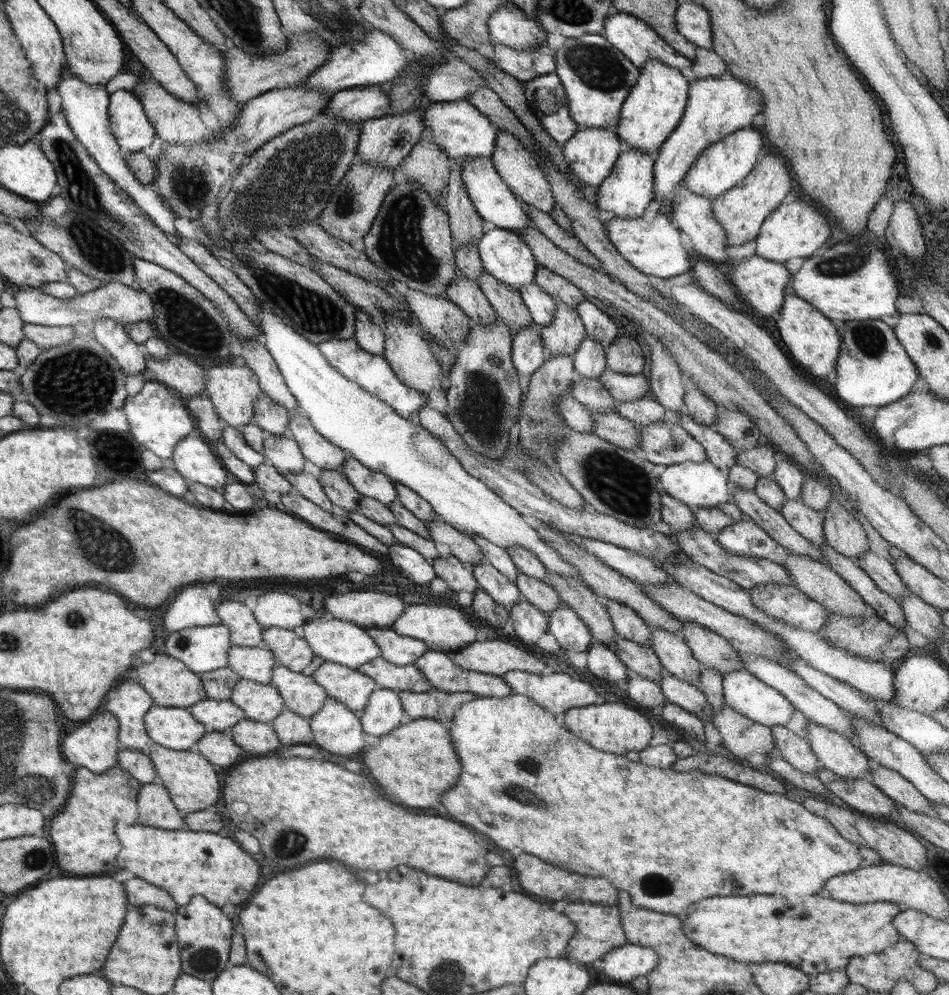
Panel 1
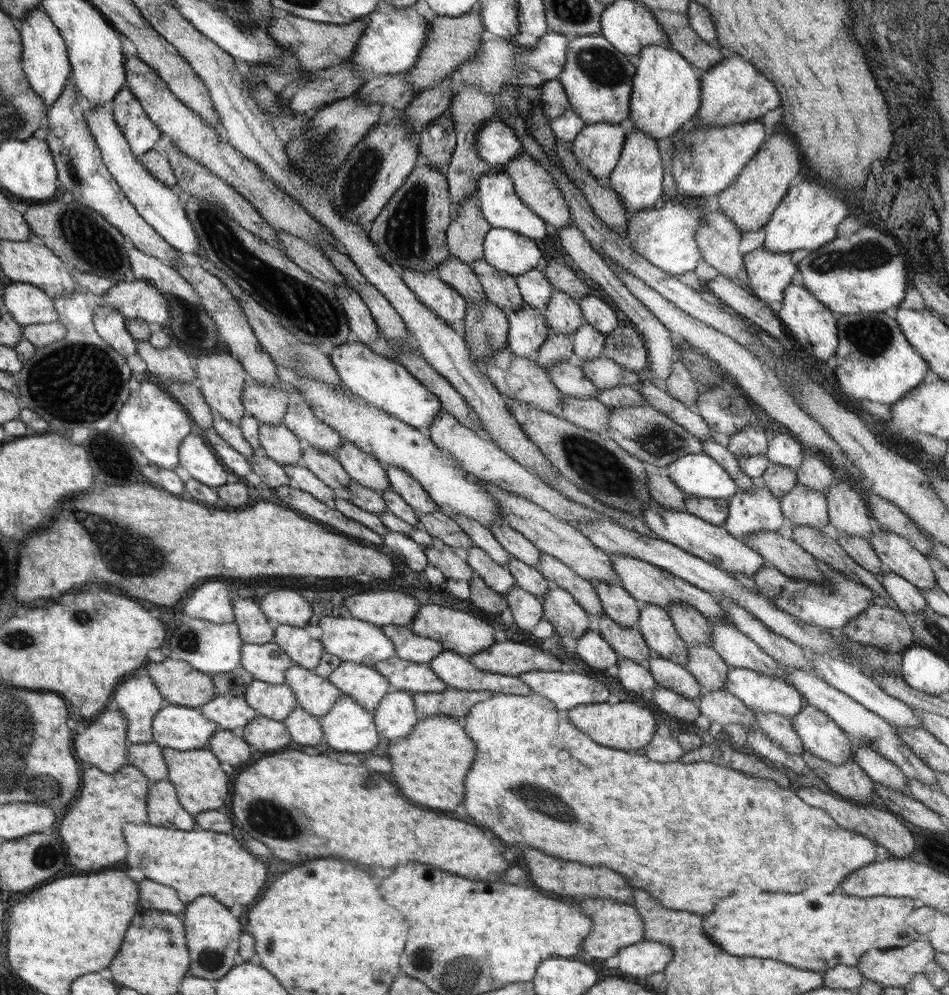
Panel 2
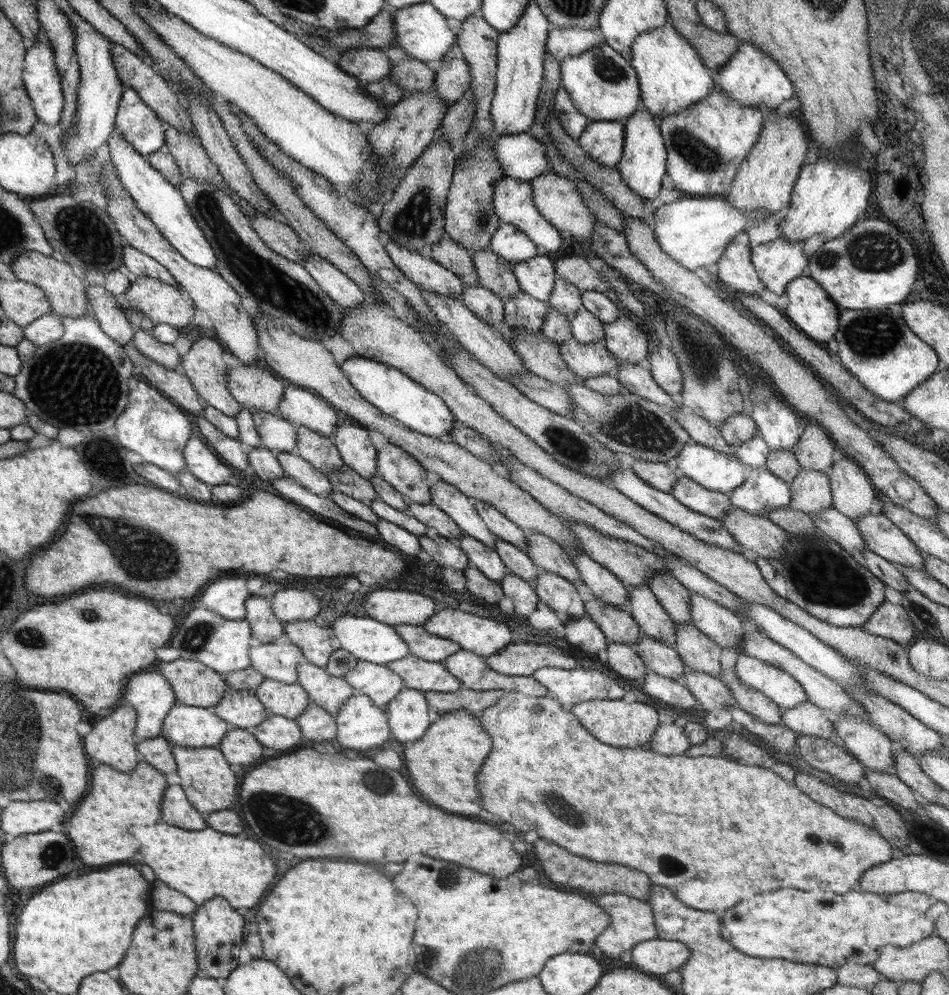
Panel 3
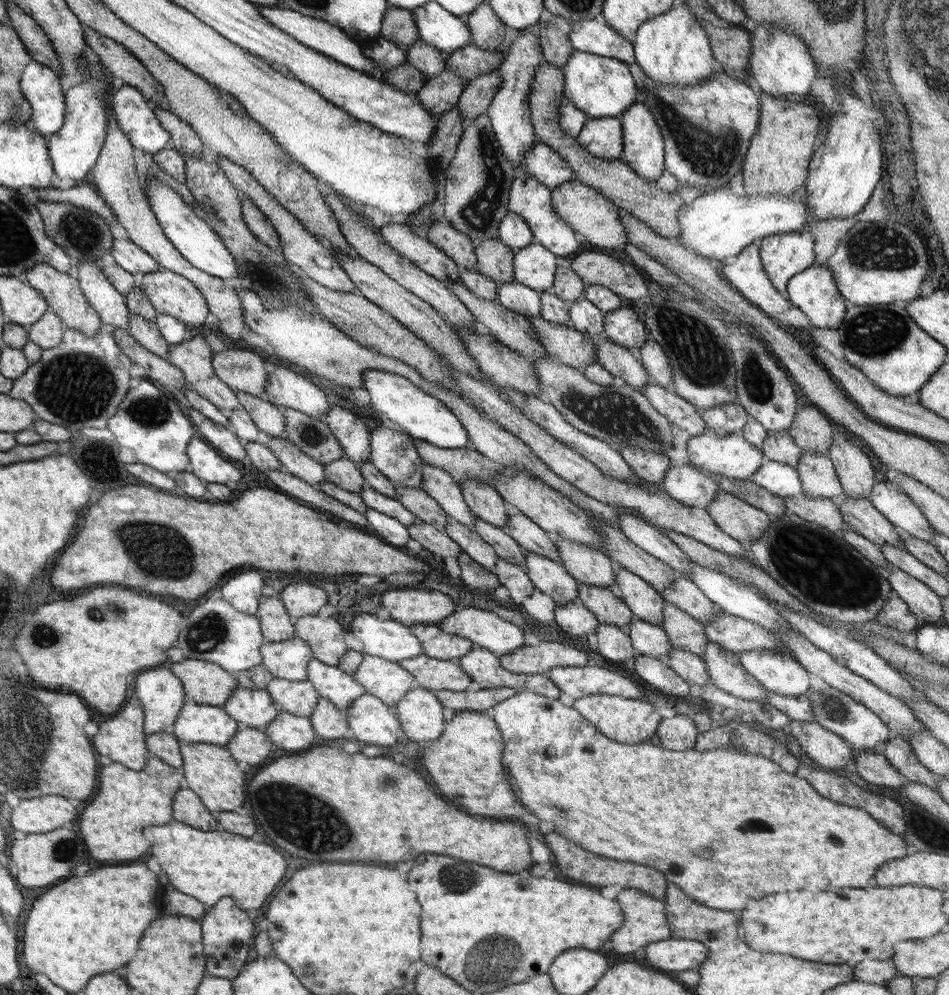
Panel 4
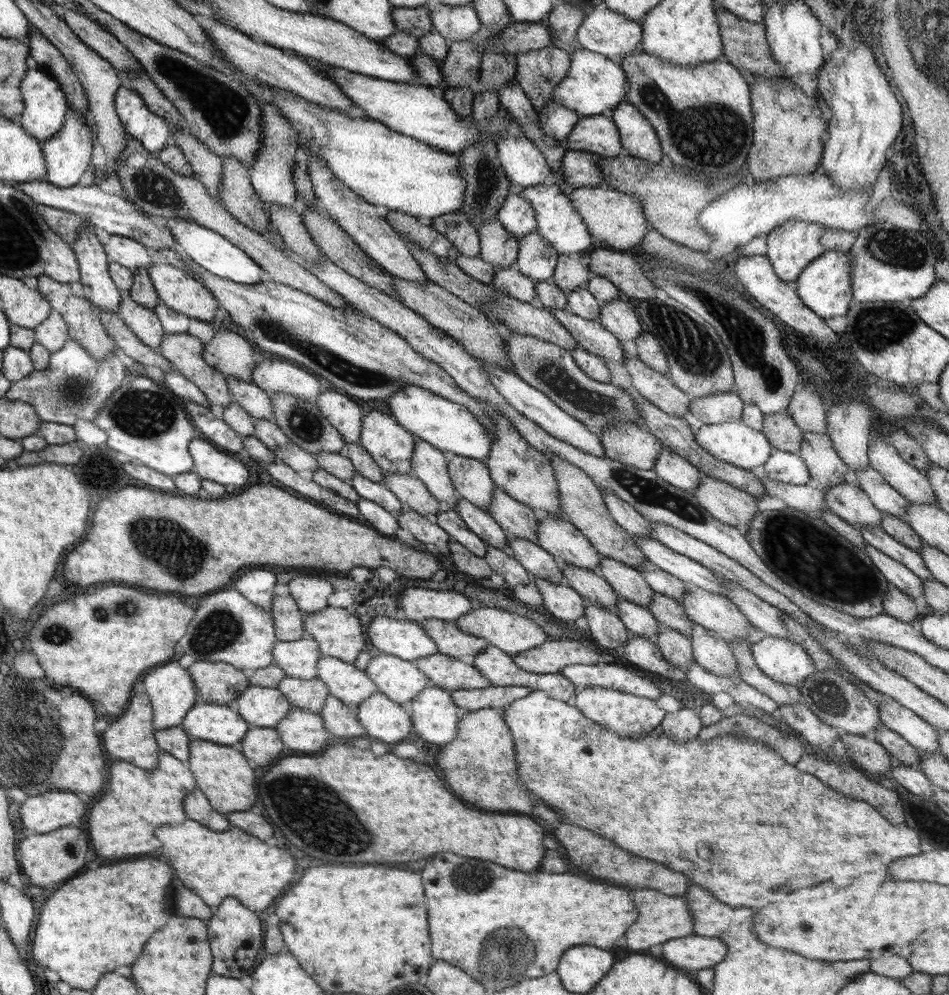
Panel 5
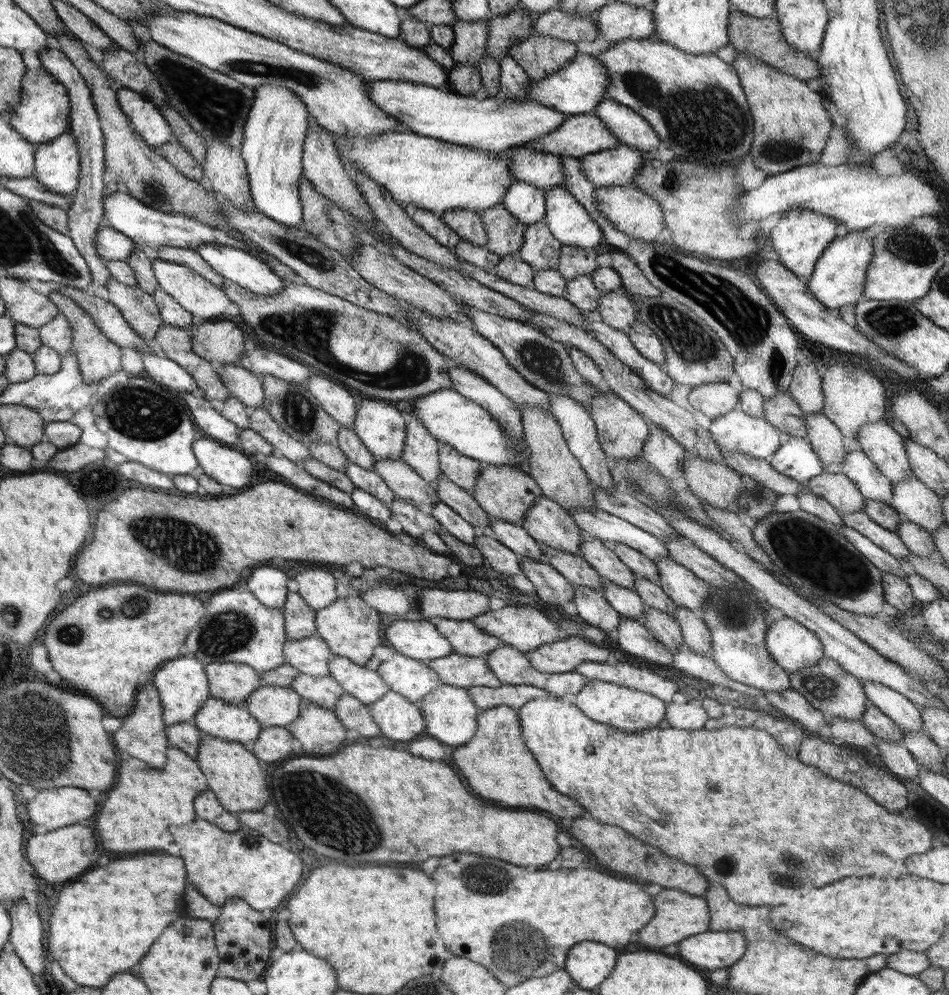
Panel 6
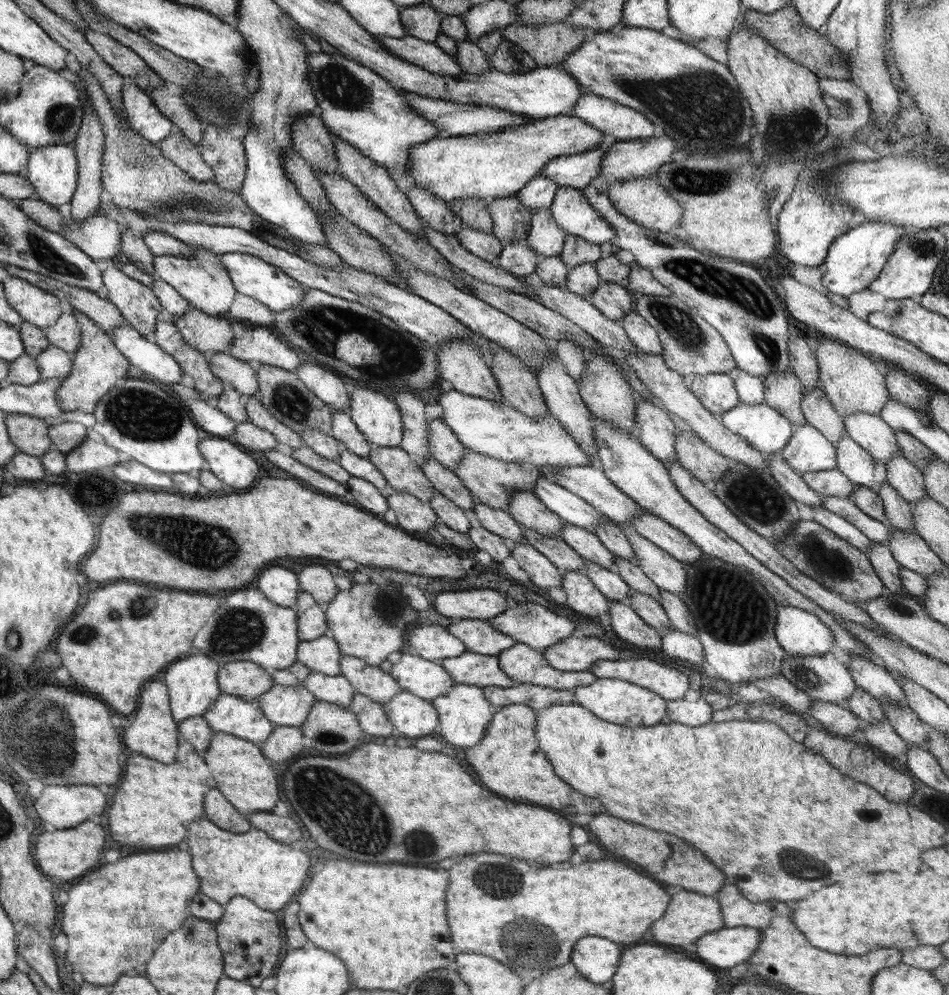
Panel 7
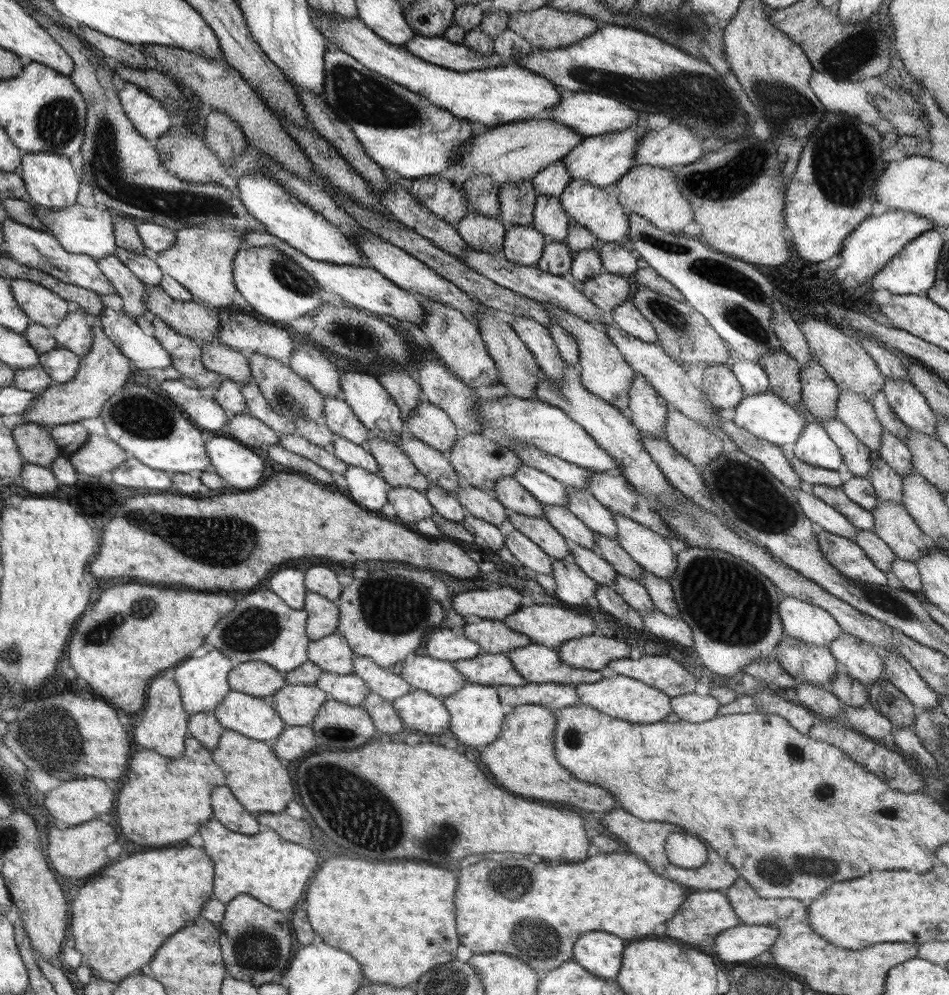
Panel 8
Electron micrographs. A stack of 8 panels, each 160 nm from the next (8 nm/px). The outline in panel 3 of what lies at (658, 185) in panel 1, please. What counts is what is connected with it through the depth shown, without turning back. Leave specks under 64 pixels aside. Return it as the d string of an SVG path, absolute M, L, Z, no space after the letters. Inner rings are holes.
M740 42L738 52L732 55L728 62L716 72L714 81L721 92L742 106L756 107L764 102L764 106L768 108L779 109L782 102L794 96L794 88L790 80L786 78L786 74L780 70L780 65L752 43Z

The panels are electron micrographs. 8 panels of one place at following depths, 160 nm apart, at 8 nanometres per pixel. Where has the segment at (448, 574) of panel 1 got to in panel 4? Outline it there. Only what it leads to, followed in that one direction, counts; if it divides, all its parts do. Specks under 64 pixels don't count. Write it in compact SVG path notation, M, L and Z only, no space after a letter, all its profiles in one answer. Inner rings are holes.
M427 523L410 525L408 533L411 538L422 544L424 550L438 554L443 559L446 556L457 557L461 553L461 548L446 533Z

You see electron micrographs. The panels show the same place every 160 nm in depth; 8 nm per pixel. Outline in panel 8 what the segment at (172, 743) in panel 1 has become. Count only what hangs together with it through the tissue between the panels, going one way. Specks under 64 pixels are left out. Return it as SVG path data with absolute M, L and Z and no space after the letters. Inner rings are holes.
M240 691L228 693L213 713L224 728L260 742L275 742L286 726L266 698Z

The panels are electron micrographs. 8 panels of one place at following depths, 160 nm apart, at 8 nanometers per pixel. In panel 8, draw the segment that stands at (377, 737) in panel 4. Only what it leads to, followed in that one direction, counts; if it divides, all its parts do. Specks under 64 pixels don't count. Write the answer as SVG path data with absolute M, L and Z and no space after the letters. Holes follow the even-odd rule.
M413 689L406 696L391 702L403 722L403 728L422 734L447 734L451 713L444 706L443 699Z

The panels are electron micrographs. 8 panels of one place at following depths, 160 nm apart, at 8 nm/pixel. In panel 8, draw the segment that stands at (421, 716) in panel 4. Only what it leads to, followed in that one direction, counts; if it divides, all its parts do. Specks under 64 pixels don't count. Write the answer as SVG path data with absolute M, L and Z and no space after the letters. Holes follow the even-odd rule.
M467 683L458 692L443 697L444 706L451 713L450 726L446 736L454 736L464 746L485 747L500 738L499 734L506 722L509 708L501 702L494 686Z

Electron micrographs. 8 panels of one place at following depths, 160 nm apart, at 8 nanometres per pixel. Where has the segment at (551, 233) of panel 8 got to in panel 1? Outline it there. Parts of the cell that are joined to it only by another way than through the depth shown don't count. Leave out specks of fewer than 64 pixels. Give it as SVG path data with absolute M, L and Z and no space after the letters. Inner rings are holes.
M531 282L531 284L523 286L519 293L534 318L534 324L543 328L555 320L556 299L548 294L542 286Z

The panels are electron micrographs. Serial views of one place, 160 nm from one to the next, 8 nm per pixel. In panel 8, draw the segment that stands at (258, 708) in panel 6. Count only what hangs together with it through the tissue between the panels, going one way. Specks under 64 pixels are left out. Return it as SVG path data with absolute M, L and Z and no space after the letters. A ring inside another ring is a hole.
M286 684L278 693L266 698L272 707L283 718L288 726L311 726L318 714L321 704L328 700L328 695L315 684Z

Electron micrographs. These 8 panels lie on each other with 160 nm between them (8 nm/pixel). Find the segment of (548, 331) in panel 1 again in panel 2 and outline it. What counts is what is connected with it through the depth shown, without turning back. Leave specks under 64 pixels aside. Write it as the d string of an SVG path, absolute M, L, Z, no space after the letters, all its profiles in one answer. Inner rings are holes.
M561 290L552 293L551 302L544 306L542 314L546 315L553 334L571 335L586 323L578 300L570 298Z

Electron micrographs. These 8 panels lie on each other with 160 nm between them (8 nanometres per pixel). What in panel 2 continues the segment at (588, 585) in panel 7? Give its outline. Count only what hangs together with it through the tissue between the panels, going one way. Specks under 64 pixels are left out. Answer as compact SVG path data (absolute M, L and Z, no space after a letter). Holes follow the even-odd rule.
M620 657L616 665L618 667L618 682L624 686L626 692L642 694L646 690L654 690L659 687L646 665L623 657Z

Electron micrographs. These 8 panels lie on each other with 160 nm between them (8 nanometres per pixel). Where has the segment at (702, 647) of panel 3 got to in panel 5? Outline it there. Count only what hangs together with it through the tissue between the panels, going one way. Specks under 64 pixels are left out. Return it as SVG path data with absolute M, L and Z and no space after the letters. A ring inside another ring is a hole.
M654 593L648 609L661 626L677 630L687 637L692 636L693 621L686 615L682 604L676 600L664 596L664 594Z

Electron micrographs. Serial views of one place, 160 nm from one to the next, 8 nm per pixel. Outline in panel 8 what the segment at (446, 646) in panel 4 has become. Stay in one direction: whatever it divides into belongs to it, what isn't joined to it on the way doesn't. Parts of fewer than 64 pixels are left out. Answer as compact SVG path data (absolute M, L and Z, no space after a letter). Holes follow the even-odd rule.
M482 619L472 624L466 622L461 630L466 638L478 642L482 652L488 654L507 654L511 650L532 644L528 635L512 630L503 621Z

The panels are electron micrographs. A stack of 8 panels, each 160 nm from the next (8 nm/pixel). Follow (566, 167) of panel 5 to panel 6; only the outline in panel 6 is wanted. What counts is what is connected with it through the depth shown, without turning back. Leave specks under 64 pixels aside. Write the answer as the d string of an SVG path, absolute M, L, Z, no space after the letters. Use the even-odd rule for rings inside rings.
M619 143L616 148L586 154L580 159L581 171L594 186L628 186L646 160L646 152Z

